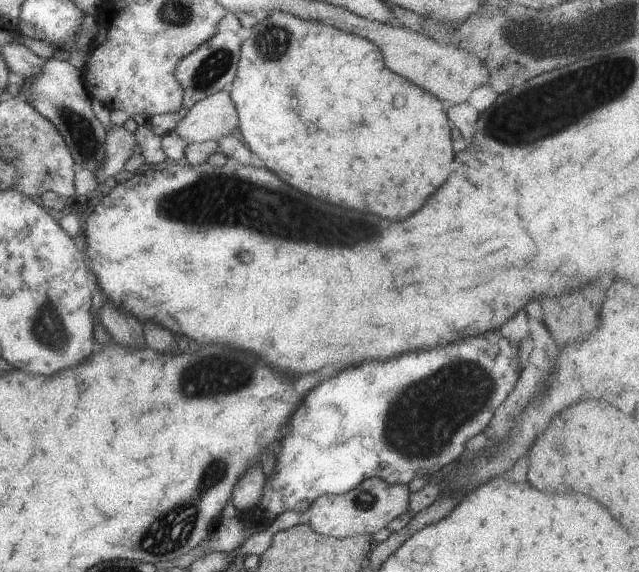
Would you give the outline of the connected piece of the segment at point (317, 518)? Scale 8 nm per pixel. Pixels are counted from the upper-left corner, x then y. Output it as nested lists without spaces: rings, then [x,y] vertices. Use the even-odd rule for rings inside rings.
[[[379,478],[362,479],[355,487],[341,494],[323,494],[309,505],[307,525],[315,533],[332,538],[355,534],[372,534],[385,527],[397,515],[408,511],[407,484],[387,483]]]

